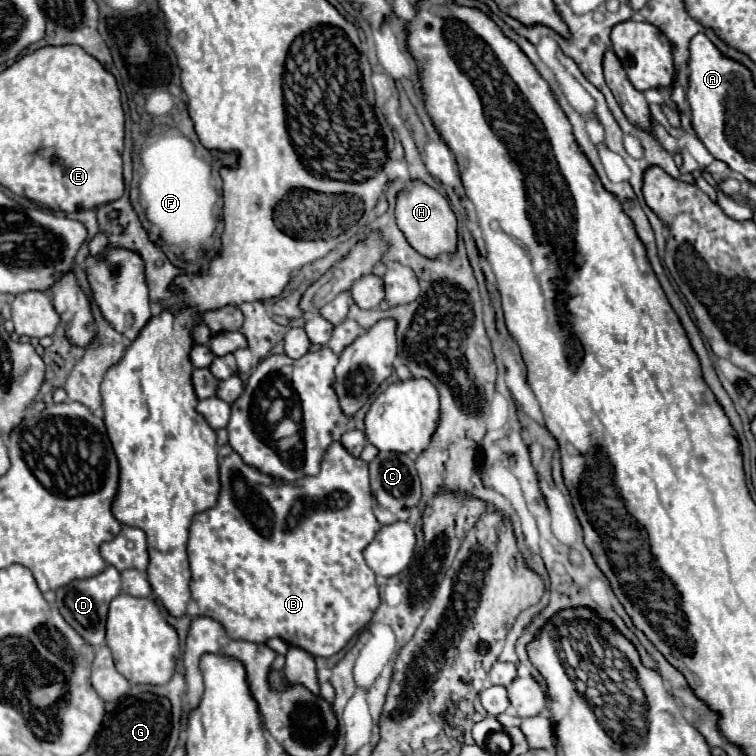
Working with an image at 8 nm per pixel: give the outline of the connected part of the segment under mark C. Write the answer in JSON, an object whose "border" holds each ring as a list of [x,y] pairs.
{"border":[[[378,452],[370,462],[370,484],[376,502],[398,520],[408,520],[410,510],[420,502],[420,478],[406,454]]]}

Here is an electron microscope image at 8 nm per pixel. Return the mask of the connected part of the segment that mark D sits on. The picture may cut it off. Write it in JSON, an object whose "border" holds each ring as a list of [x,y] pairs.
{"border":[[[108,566],[104,572],[84,578],[84,580],[74,580],[68,586],[62,586],[56,590],[56,606],[64,620],[92,646],[104,644],[106,636],[106,614],[108,614],[108,604],[112,598],[120,594],[120,572],[114,566]]]}

